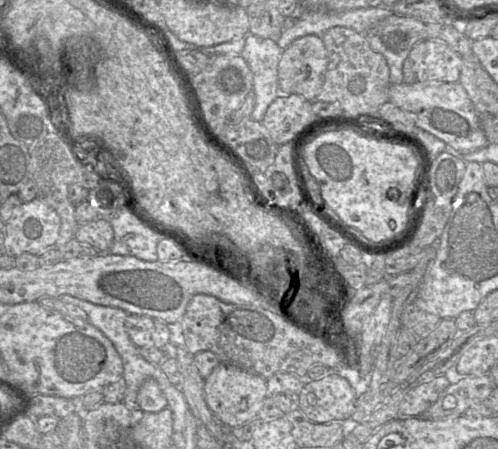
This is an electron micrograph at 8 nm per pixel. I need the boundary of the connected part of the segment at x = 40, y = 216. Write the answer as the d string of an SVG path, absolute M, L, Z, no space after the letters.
M39 198L16 207L3 229L7 255L41 255L56 247L61 229L58 213Z

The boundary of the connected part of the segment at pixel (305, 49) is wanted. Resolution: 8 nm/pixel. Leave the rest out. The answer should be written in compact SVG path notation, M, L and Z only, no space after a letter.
M319 35L297 38L281 54L278 84L283 95L298 94L316 100L327 69L327 51Z

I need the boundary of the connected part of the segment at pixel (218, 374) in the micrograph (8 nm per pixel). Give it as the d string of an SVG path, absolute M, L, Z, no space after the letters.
M220 362L204 379L204 399L213 415L227 429L239 427L257 417L267 396L265 378L230 363Z

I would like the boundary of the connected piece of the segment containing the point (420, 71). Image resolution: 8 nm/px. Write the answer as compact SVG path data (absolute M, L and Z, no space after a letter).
M444 41L418 42L404 62L404 83L458 82L462 66L461 57Z

